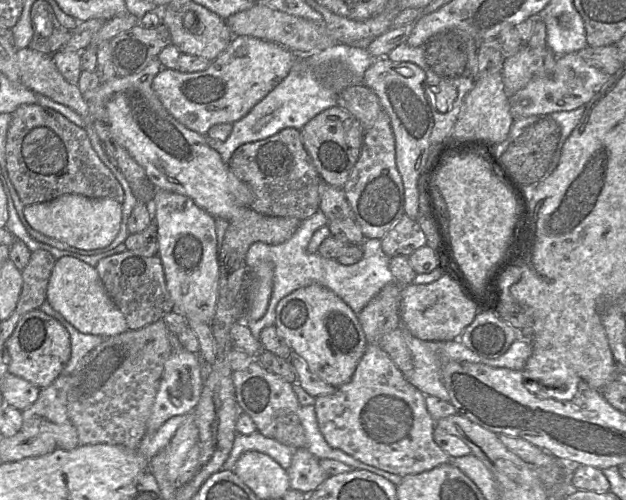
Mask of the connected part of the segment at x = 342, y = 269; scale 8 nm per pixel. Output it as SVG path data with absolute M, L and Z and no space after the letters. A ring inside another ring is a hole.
M318 209L311 217L301 221L297 231L287 241L280 244L257 241L248 248L246 266L249 271L262 261L270 261L274 265L273 289L265 315L256 321L244 321L255 338L260 339L263 328L275 324L278 302L299 288L320 284L339 296L357 315L383 287L396 282L389 269L390 257L384 253L380 239L365 239L360 245L363 256L352 265L343 265L336 259L324 258L318 252L308 252L307 247L315 231L328 223L325 214Z

